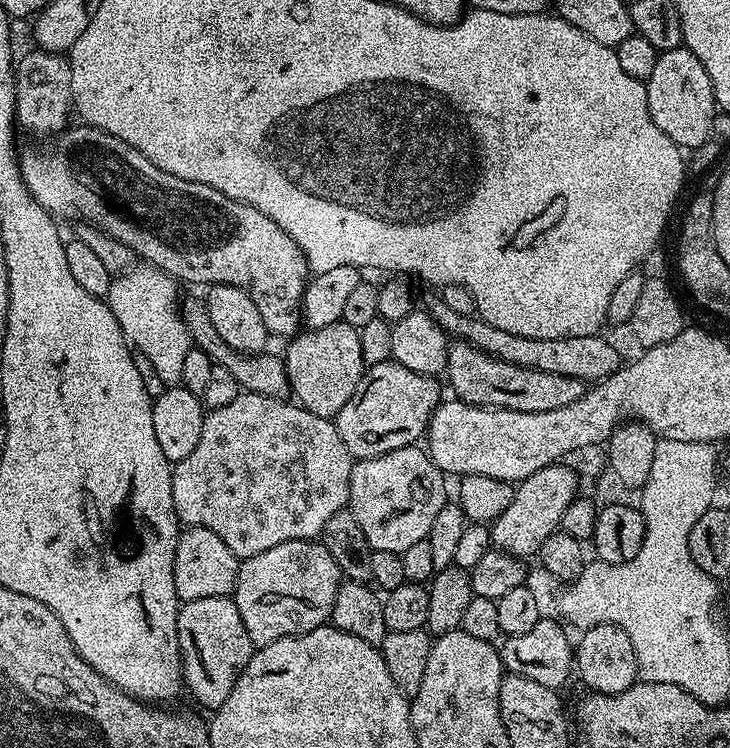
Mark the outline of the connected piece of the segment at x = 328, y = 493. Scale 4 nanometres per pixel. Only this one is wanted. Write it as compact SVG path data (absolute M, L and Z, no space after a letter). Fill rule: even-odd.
M241 391L234 402L205 415L198 446L186 458L175 461L174 510L181 525L214 530L234 555L245 560L282 542L316 540L326 522L346 508L353 463L332 420L310 414L287 399Z

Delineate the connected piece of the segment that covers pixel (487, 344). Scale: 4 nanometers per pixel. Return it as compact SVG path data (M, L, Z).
M439 295L429 298L428 305L426 305L426 311L428 315L434 318L434 322L438 322L440 329L443 330L445 334L448 335L453 341L463 342L465 344L469 344L470 346L474 346L478 350L482 350L486 354L490 354L502 362L510 362L514 366L522 366L523 368L529 368L530 370L542 370L546 374L562 374L566 378L578 378L579 380L583 380L585 382L599 382L606 379L612 372L621 367L622 364L622 360L619 360L619 358L616 357L615 346L612 345L610 341L603 340L603 335L600 334L594 336L579 336L578 338L522 338L522 334L509 334L507 330L498 330L498 326L490 326L490 322L480 319L479 315L463 316L462 314L455 312L455 310L450 310L450 306L446 306L446 302Z

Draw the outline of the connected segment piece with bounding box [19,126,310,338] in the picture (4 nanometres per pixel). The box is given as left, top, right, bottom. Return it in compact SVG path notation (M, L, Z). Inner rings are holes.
M87 126L79 127L69 127L67 130L59 133L51 142L36 142L40 144L32 144L25 152L23 149L19 153L20 172L24 175L26 186L32 191L34 199L47 212L52 213L53 217L56 218L61 218L60 216L81 216L84 222L87 222L91 227L99 228L101 232L105 232L118 242L122 242L139 259L140 256L144 259L141 261L147 262L153 268L162 269L165 274L171 276L177 282L185 280L188 284L204 284L203 286L211 286L213 284L238 286L243 292L248 292L252 295L254 306L258 306L258 314L262 314L262 322L266 322L266 330L273 337L284 336L283 338L291 338L301 331L302 317L300 315L300 307L304 297L304 288L310 279L308 263L300 247L274 221L269 220L267 216L263 216L258 210L251 208L249 204L243 204L234 198L226 198L226 194L222 194L210 186L199 184L198 182L190 182L182 178L174 178L174 174L166 174L166 170L154 166L154 162L150 162L150 158L146 158L141 152L134 150L134 146L122 142L117 136L111 136L109 132L103 132L97 128L89 128Z

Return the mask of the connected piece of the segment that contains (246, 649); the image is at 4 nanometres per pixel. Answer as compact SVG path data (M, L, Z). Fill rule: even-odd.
M232 596L186 600L180 605L180 613L176 621L178 646L184 667L183 687L202 707L208 708L207 710L218 709L222 706L222 702L226 702L226 698L230 698L230 690L234 690L234 682L238 682L242 670L246 670L254 651L250 634L246 634L246 626L242 626L242 614L238 614L236 601Z

